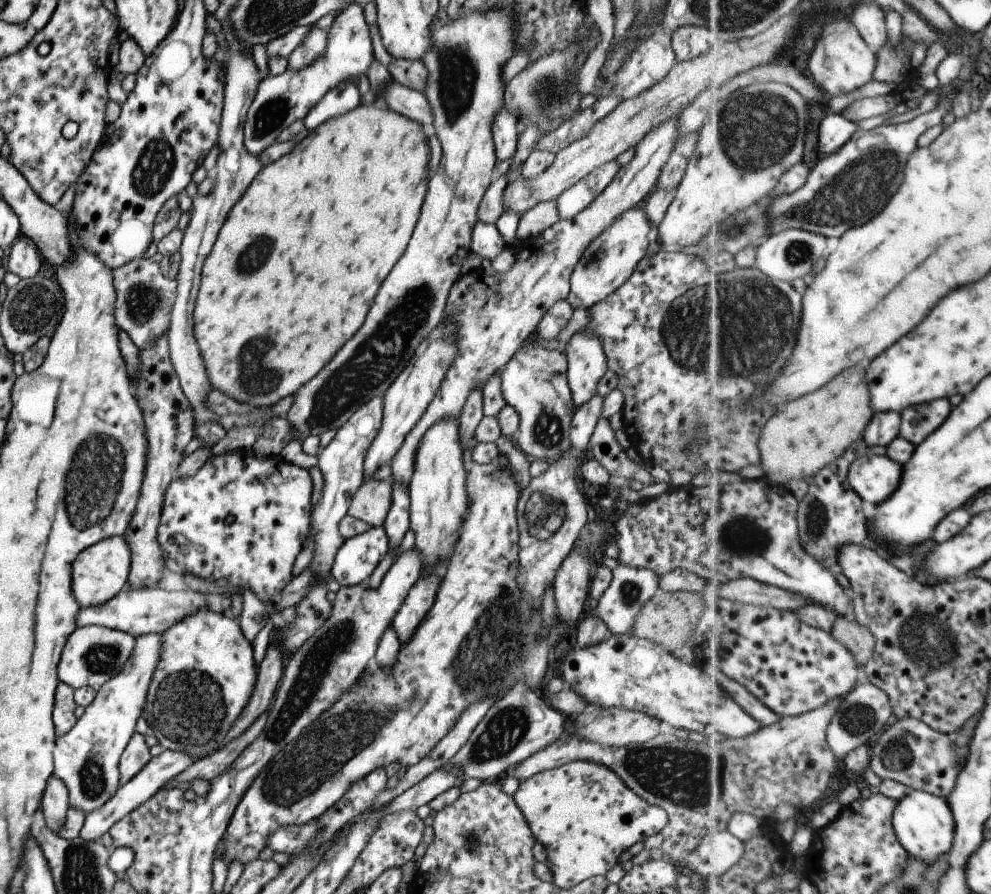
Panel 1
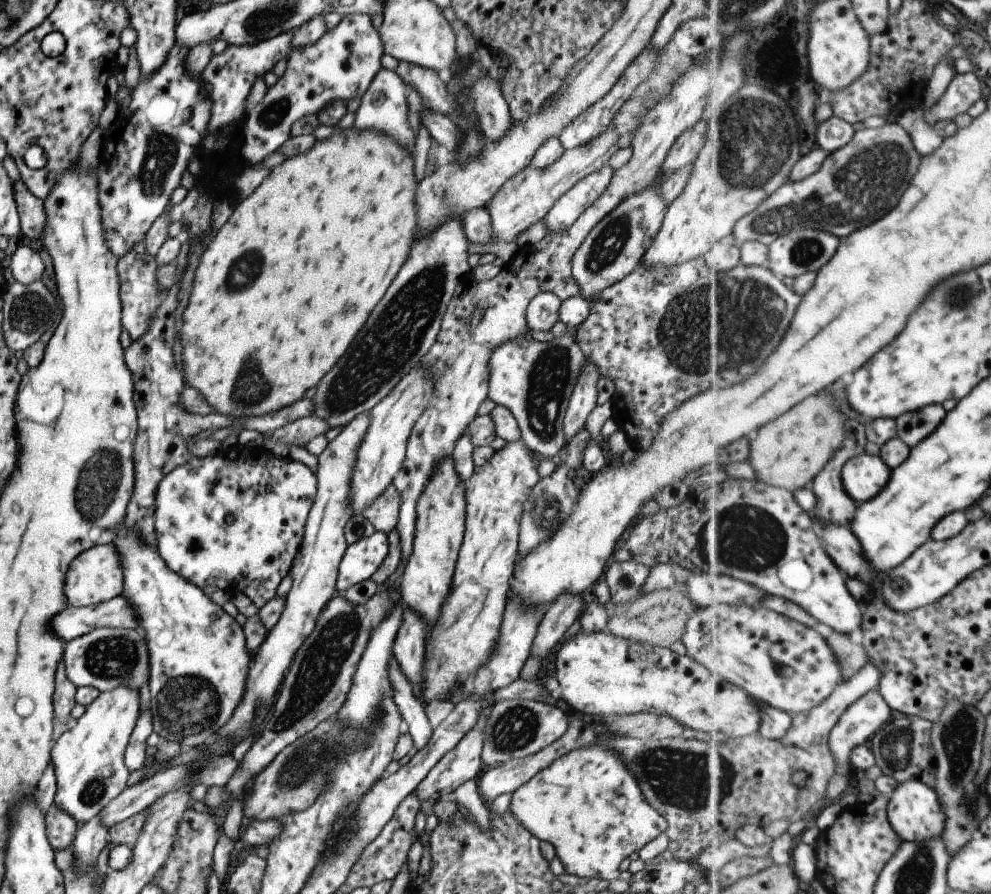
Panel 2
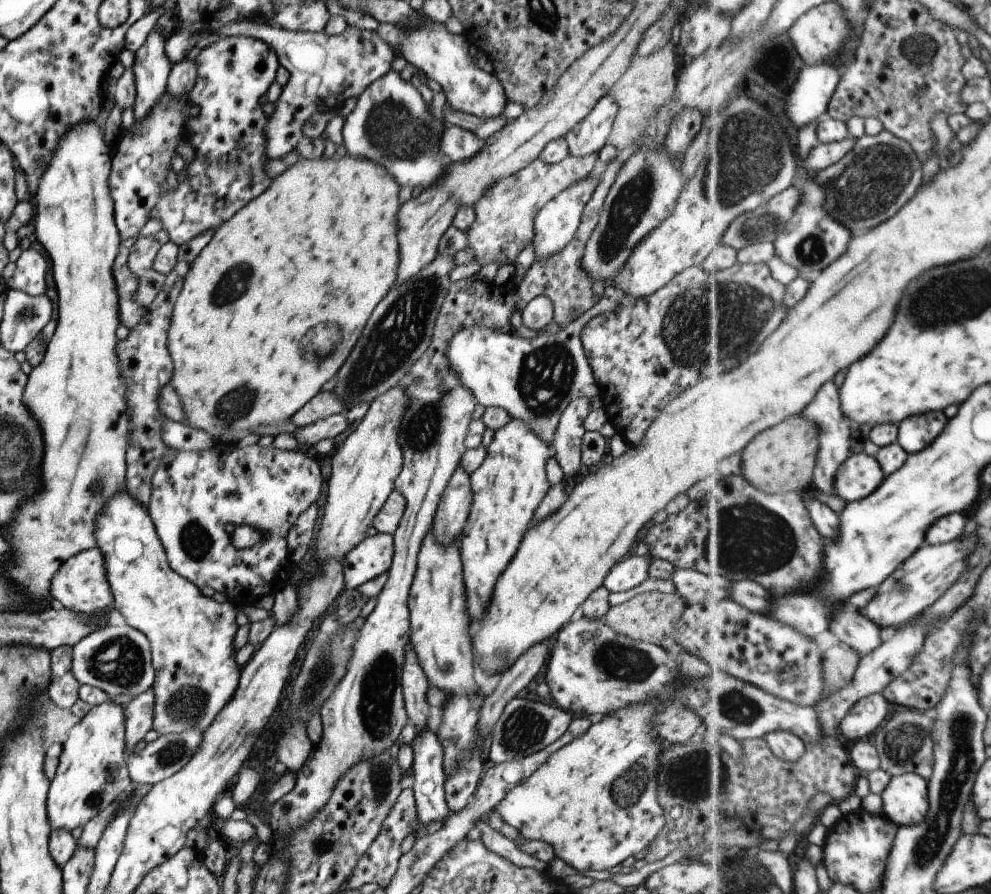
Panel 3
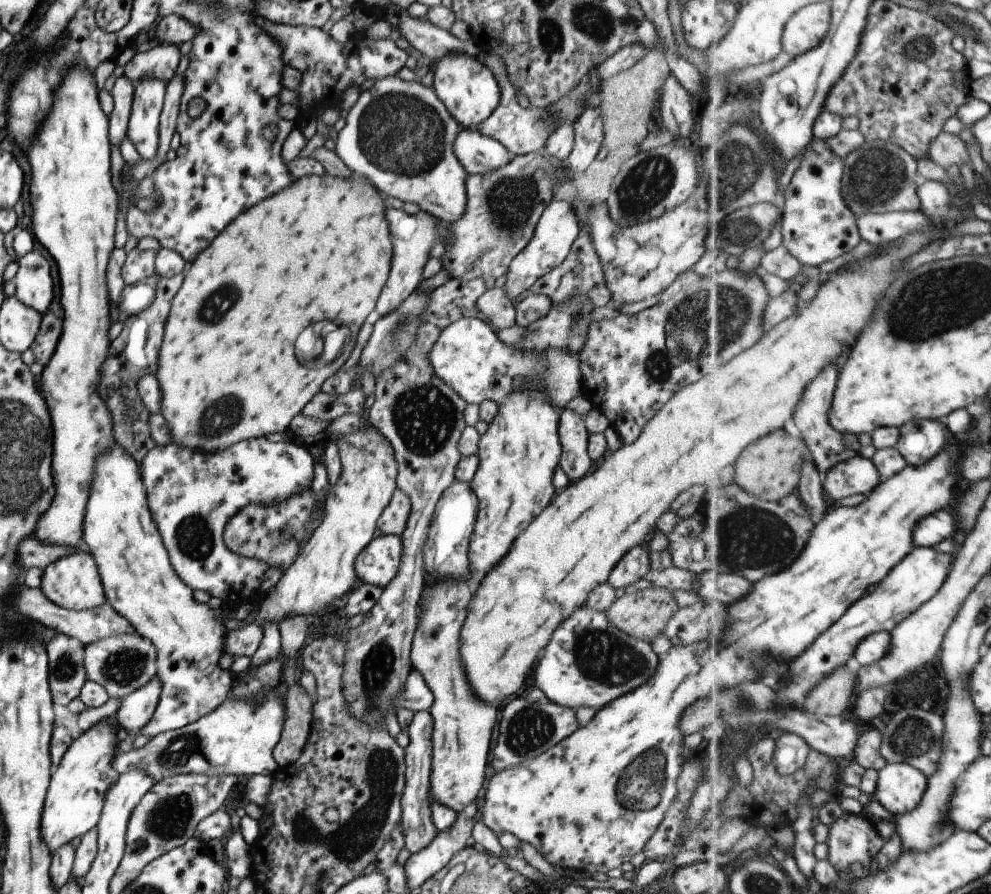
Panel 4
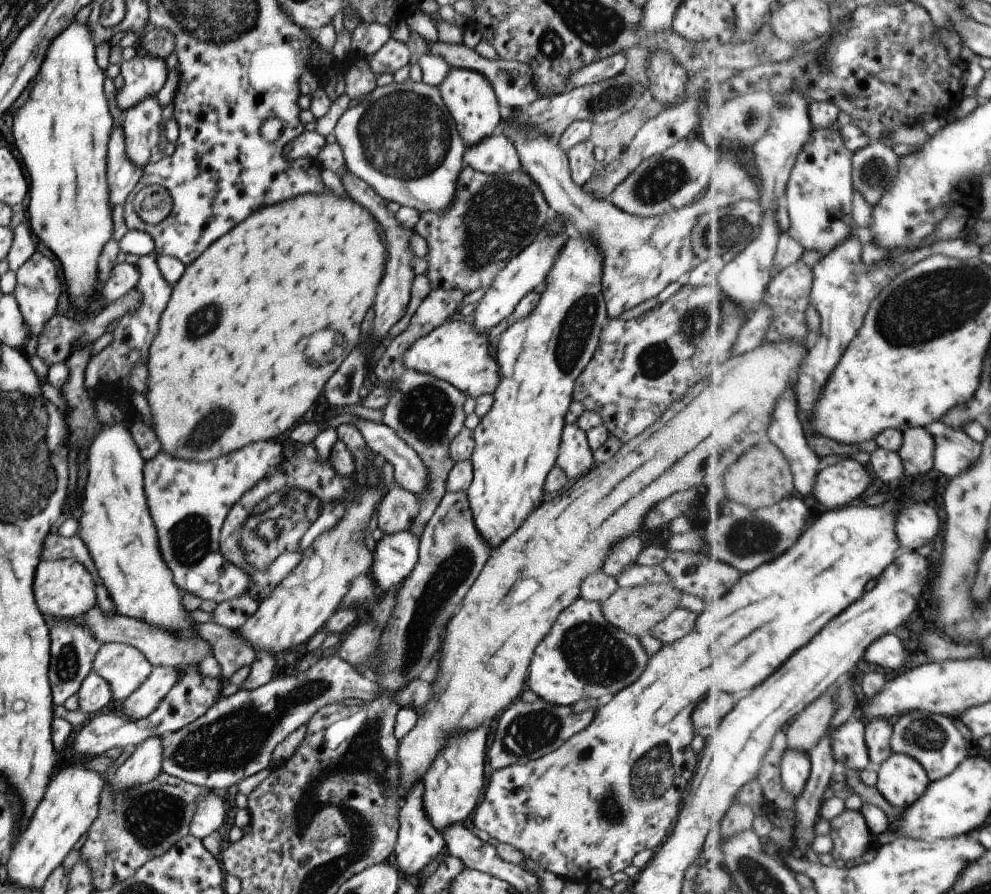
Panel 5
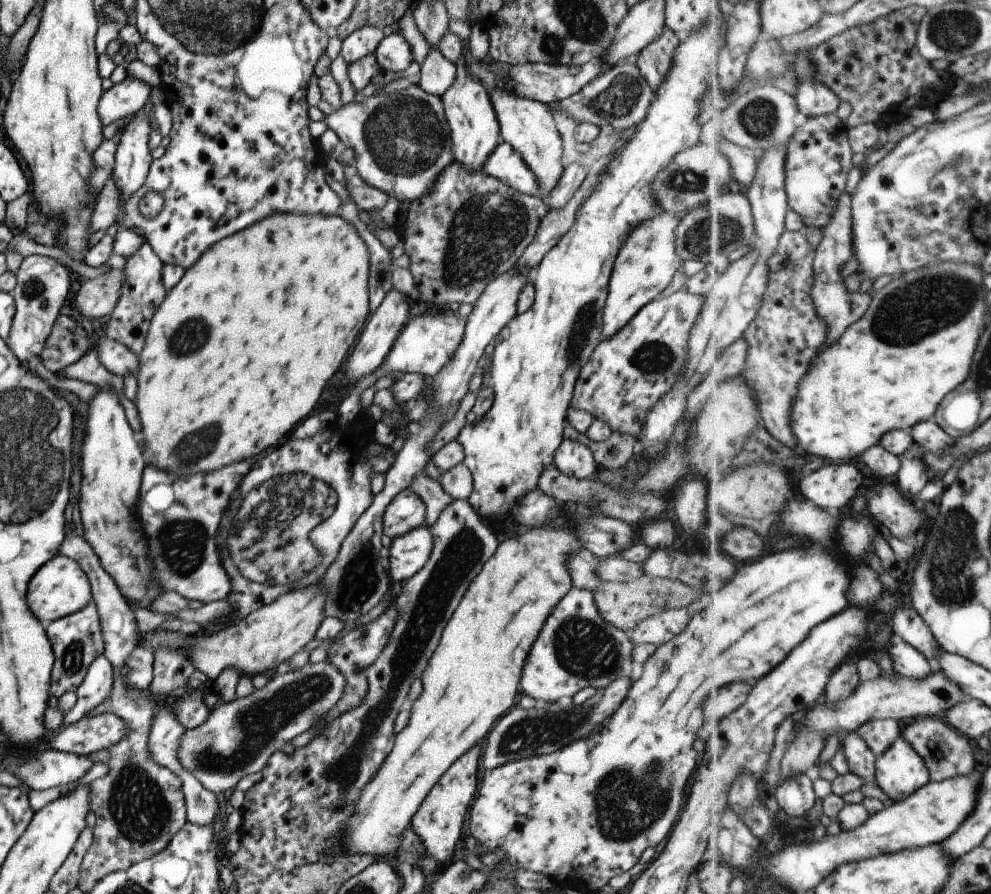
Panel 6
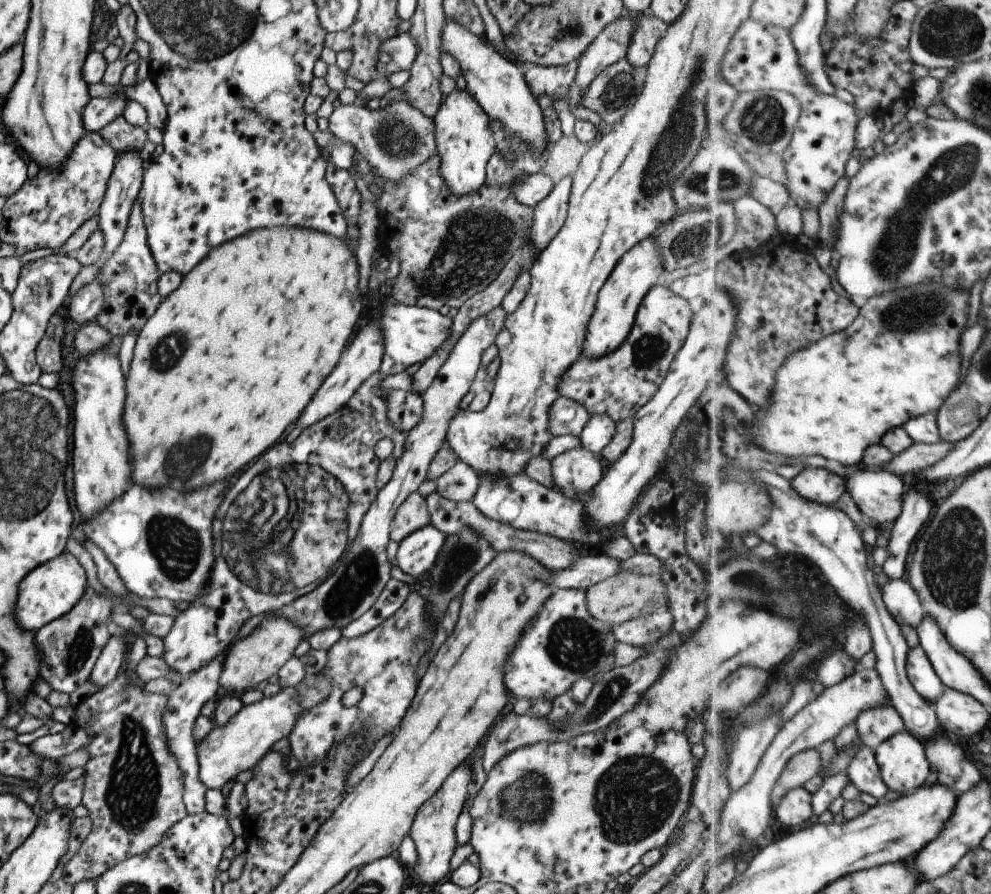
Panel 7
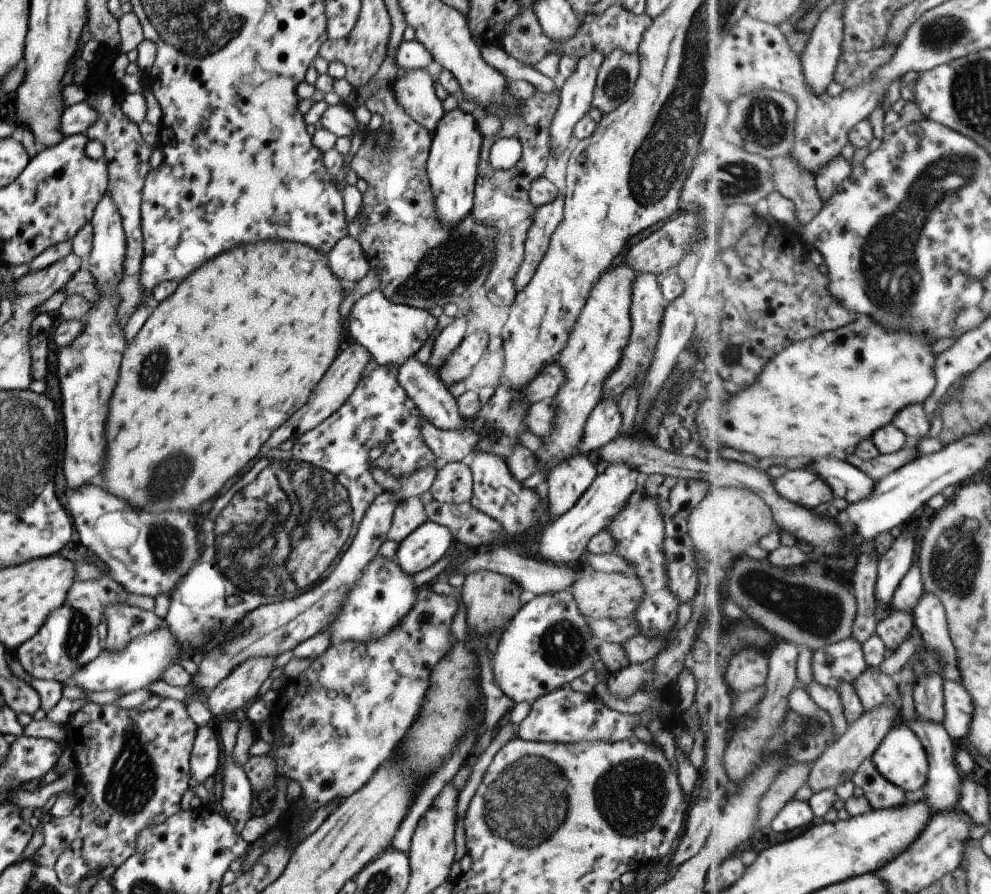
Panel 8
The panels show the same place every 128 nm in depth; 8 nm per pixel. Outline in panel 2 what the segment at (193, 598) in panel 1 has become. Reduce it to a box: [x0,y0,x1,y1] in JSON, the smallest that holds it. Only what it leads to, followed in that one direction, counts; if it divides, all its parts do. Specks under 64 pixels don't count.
[51,596,139,644]

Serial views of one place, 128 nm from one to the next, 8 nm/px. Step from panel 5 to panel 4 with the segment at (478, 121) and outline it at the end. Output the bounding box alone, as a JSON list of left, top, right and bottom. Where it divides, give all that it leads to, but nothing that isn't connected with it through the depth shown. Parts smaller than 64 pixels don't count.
[430,51,500,129]

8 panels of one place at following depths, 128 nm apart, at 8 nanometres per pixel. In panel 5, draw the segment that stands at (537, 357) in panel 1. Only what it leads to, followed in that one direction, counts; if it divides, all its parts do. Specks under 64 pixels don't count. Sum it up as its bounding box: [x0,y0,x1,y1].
[402,317,498,398]

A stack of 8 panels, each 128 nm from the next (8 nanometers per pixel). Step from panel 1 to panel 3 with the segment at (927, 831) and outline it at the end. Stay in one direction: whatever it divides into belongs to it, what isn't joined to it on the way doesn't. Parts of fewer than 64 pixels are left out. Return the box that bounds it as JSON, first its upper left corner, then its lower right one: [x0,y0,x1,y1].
[881,774,929,828]

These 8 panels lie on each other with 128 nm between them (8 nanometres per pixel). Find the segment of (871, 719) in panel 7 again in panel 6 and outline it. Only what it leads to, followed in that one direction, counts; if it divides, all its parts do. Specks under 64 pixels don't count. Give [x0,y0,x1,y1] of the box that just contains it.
[857,719,902,756]

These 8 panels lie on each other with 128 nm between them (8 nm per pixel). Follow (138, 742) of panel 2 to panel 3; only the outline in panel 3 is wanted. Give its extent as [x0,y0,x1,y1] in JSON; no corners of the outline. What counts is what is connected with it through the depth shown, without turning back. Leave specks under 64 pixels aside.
[123,690,153,755]

